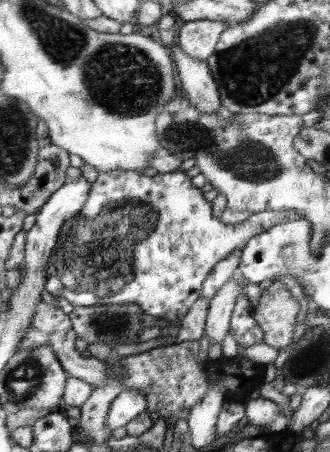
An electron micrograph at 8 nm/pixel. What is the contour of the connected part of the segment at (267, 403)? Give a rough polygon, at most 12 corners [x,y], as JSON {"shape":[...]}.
{"shape":[[260,397],[244,404],[248,424],[266,433],[288,431],[274,401]]}

